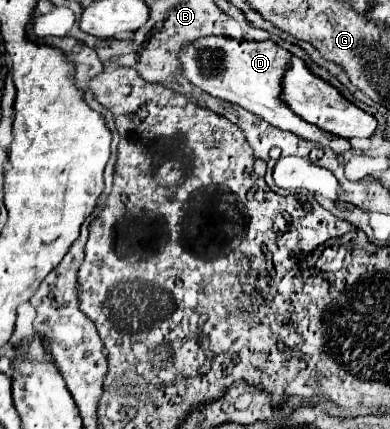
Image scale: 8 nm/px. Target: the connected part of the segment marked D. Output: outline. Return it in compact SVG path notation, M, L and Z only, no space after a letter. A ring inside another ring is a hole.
M226 36L198 38L192 44L186 44L178 56L184 78L190 84L194 84L196 88L208 92L210 96L238 104L238 106L246 108L248 112L260 116L268 124L272 124L280 130L294 132L296 136L304 138L304 140L312 140L312 142L336 140L336 136L322 132L320 128L300 120L280 100L280 92L282 92L280 78L282 78L284 70L288 68L290 58L292 58L292 54L288 50L280 48L278 44L274 44L272 40L256 42L256 40L234 40L234 38L226 38Z

